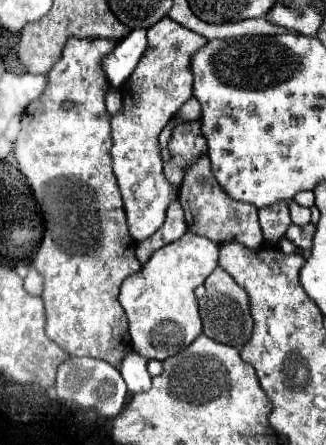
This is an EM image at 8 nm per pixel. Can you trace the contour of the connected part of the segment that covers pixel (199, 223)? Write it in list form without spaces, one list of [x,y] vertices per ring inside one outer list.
[[[208,156],[198,158],[184,176],[182,188],[178,192],[178,200],[186,212],[186,224],[188,230],[200,236],[210,238],[212,242],[226,244],[226,242],[238,242],[244,244],[250,250],[256,250],[262,246],[264,236],[258,224],[258,208],[252,204],[244,204],[238,200],[232,200],[216,182]]]

